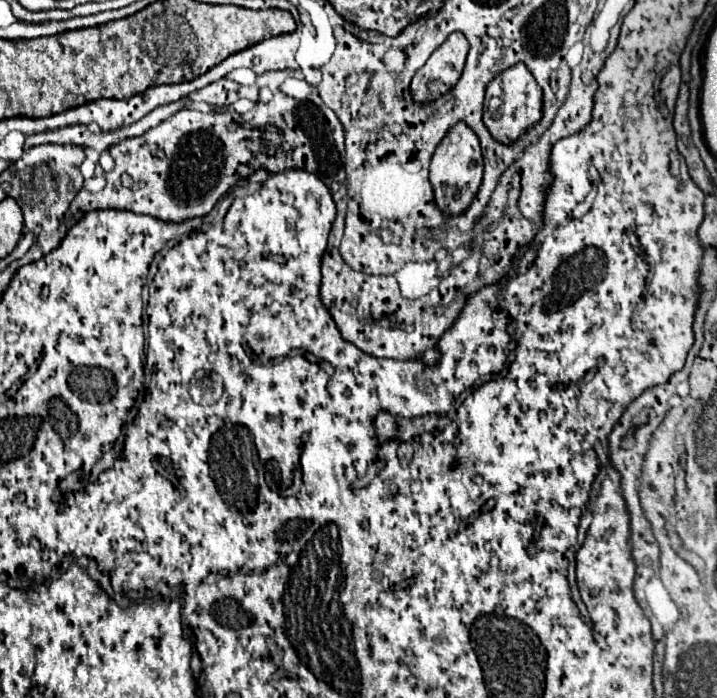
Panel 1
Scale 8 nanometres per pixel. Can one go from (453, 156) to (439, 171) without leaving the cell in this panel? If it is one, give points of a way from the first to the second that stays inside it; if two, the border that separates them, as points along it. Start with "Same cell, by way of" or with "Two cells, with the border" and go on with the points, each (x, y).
Same cell, by way of (444, 162)

